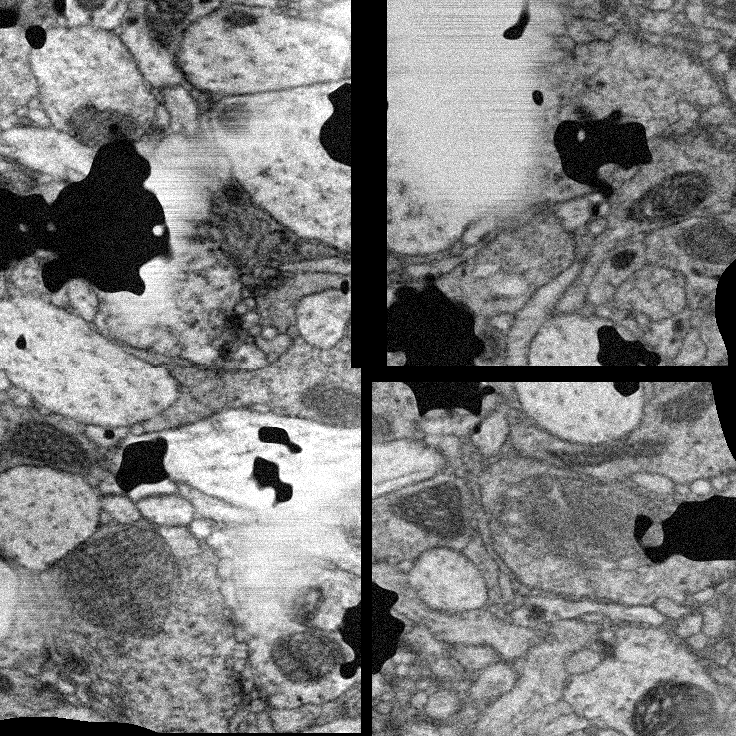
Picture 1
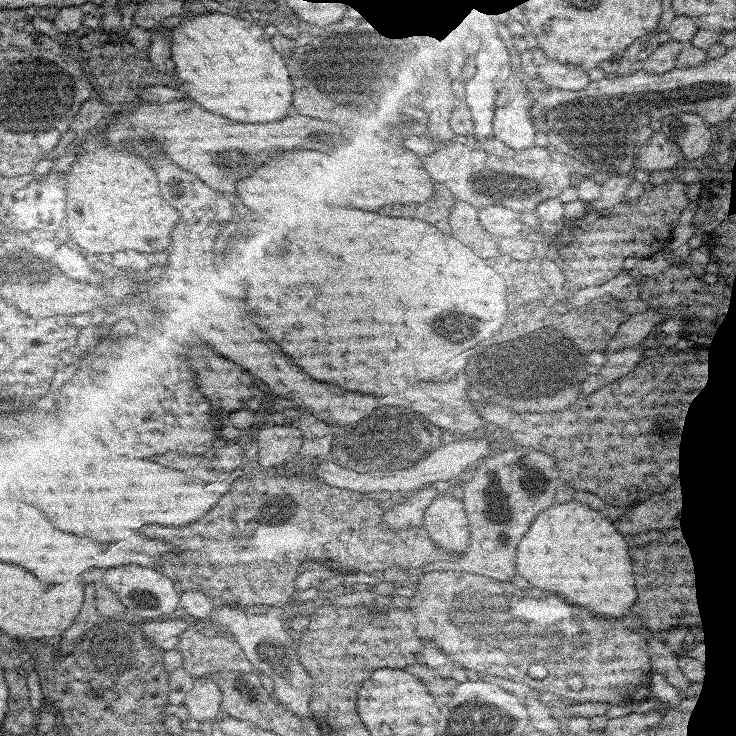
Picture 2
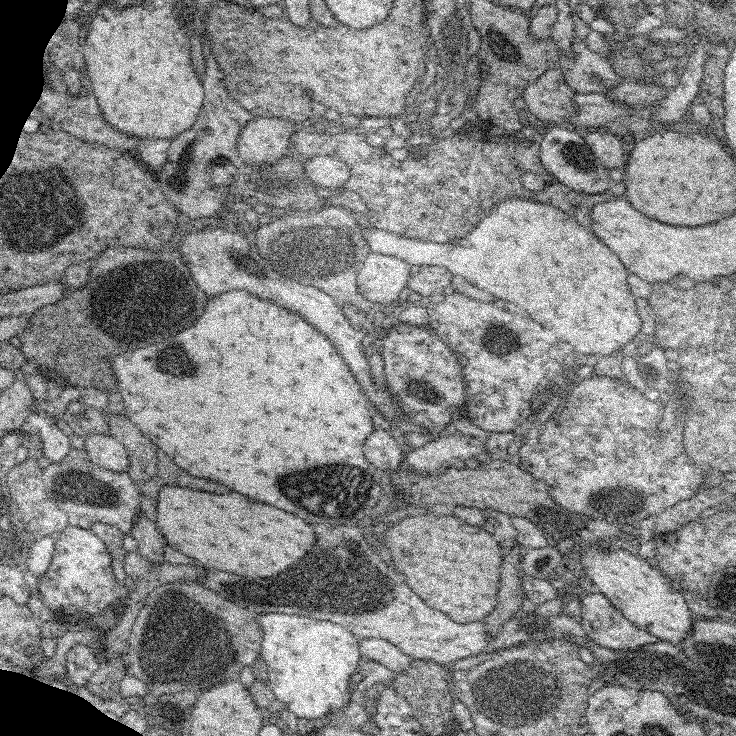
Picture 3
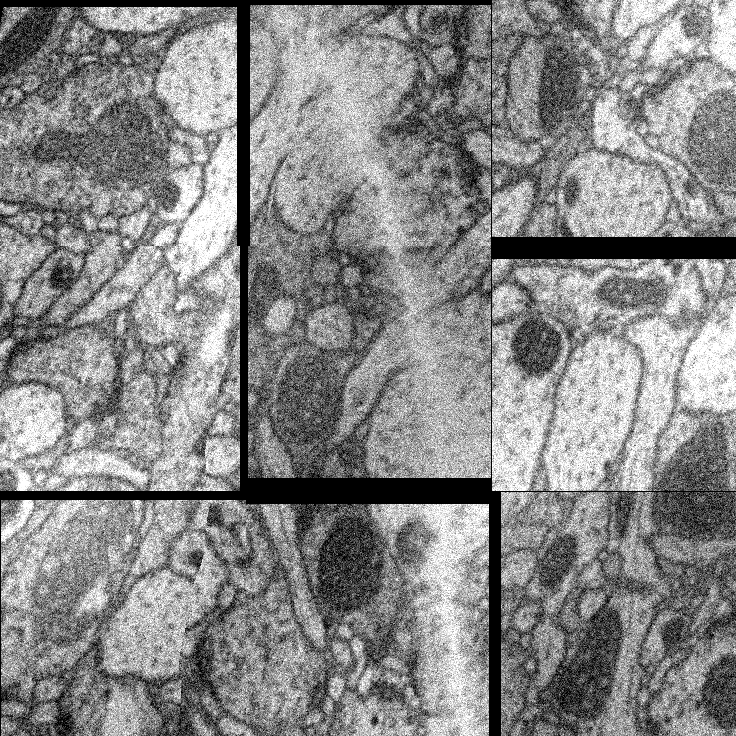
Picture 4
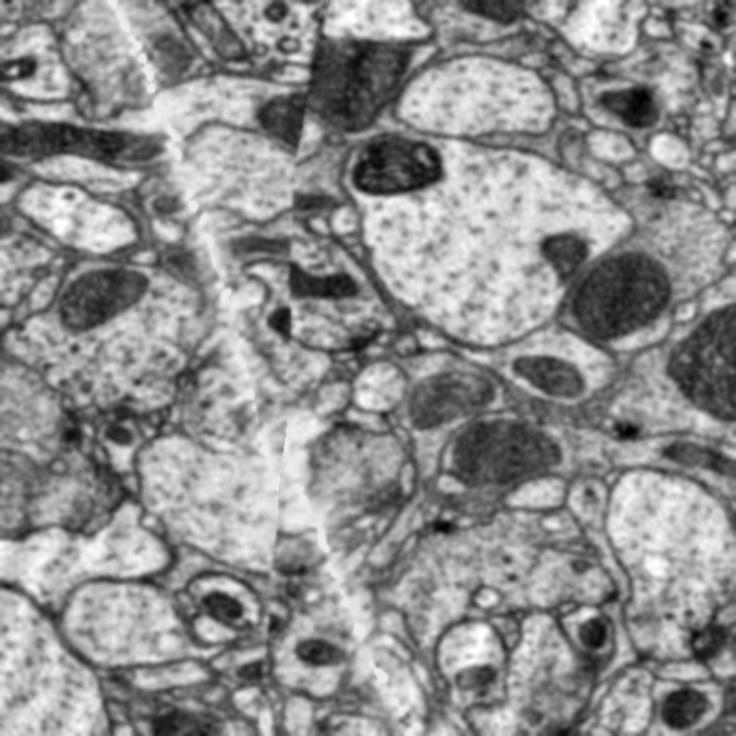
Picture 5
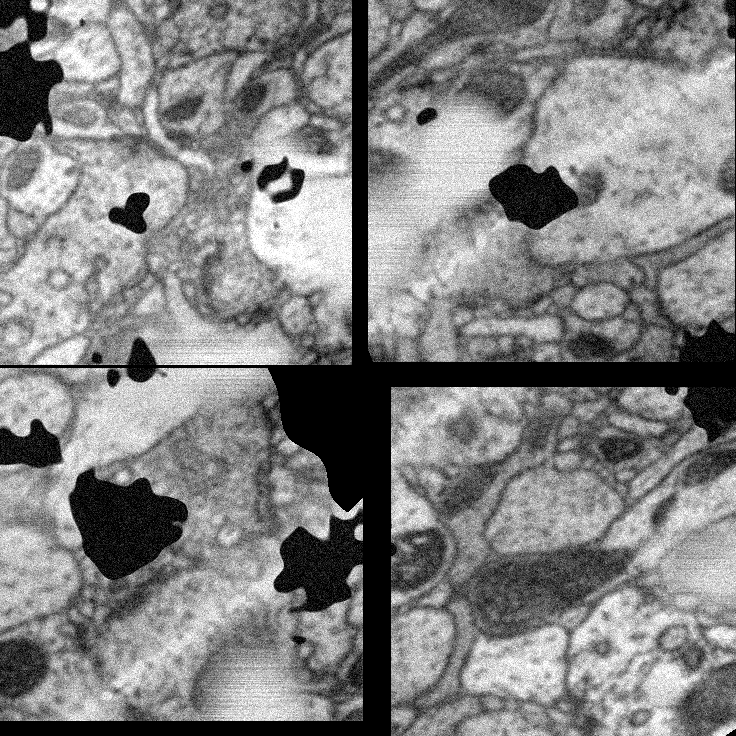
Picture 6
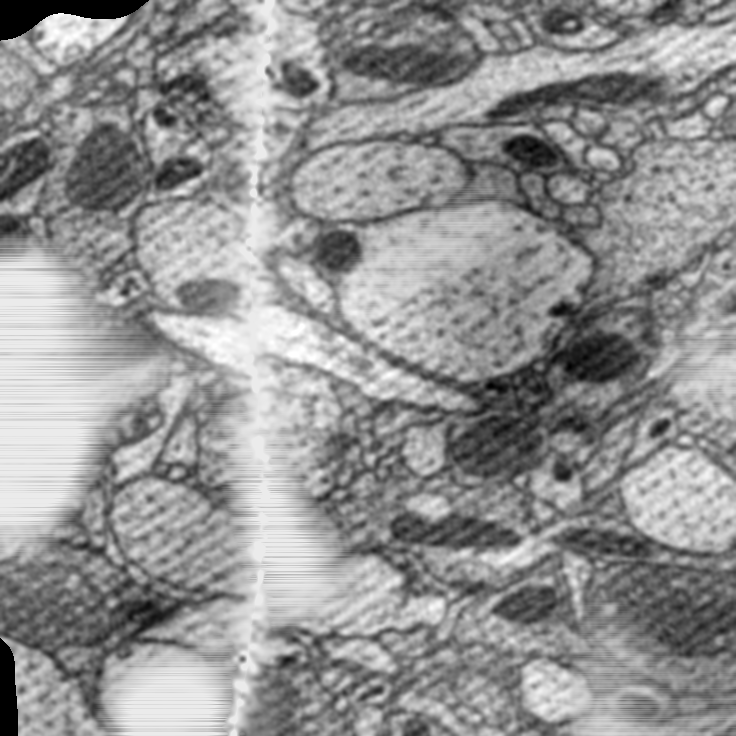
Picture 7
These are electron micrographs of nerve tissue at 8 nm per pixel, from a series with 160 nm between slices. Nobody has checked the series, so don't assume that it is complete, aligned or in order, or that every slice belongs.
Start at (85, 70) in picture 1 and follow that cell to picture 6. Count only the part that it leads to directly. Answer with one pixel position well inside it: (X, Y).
(543, 510)

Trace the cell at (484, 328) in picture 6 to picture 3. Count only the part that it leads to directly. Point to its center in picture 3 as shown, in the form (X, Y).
(55, 446)

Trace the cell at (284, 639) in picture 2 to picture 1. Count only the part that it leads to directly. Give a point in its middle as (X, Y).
(208, 507)

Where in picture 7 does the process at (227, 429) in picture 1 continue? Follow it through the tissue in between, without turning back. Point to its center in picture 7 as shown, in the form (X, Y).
(364, 596)

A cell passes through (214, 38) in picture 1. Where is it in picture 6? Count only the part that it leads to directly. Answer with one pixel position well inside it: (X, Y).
(404, 656)

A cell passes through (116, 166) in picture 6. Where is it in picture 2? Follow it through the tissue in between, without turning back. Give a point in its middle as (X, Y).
(478, 620)

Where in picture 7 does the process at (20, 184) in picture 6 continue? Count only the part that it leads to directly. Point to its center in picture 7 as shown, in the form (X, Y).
(551, 693)

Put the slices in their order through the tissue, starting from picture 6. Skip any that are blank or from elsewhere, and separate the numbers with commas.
6, 5, 3, 2, 4, 7, 1

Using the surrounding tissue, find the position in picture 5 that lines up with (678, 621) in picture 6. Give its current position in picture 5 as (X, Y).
(224, 18)

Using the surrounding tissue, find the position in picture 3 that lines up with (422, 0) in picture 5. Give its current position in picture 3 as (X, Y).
(241, 635)

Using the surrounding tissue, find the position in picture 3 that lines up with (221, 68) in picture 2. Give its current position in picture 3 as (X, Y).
(336, 682)

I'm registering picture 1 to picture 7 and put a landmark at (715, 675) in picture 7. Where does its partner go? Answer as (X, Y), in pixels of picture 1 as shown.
(612, 587)

